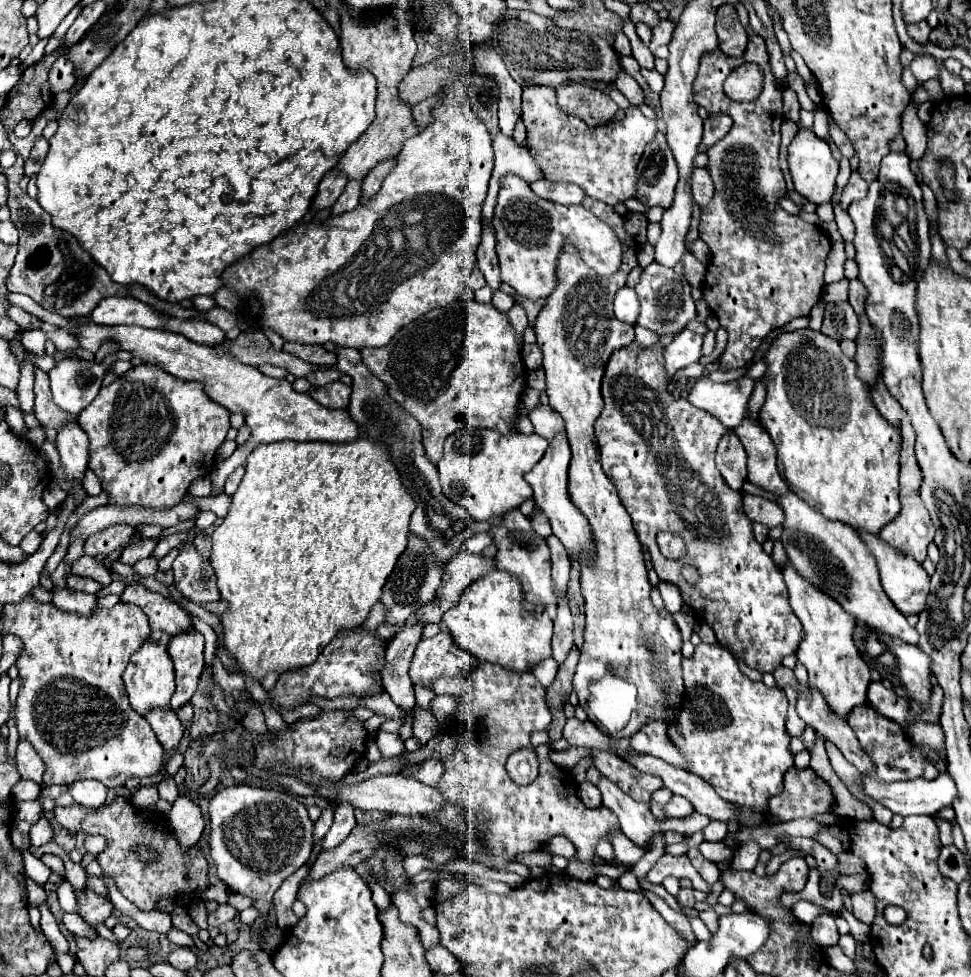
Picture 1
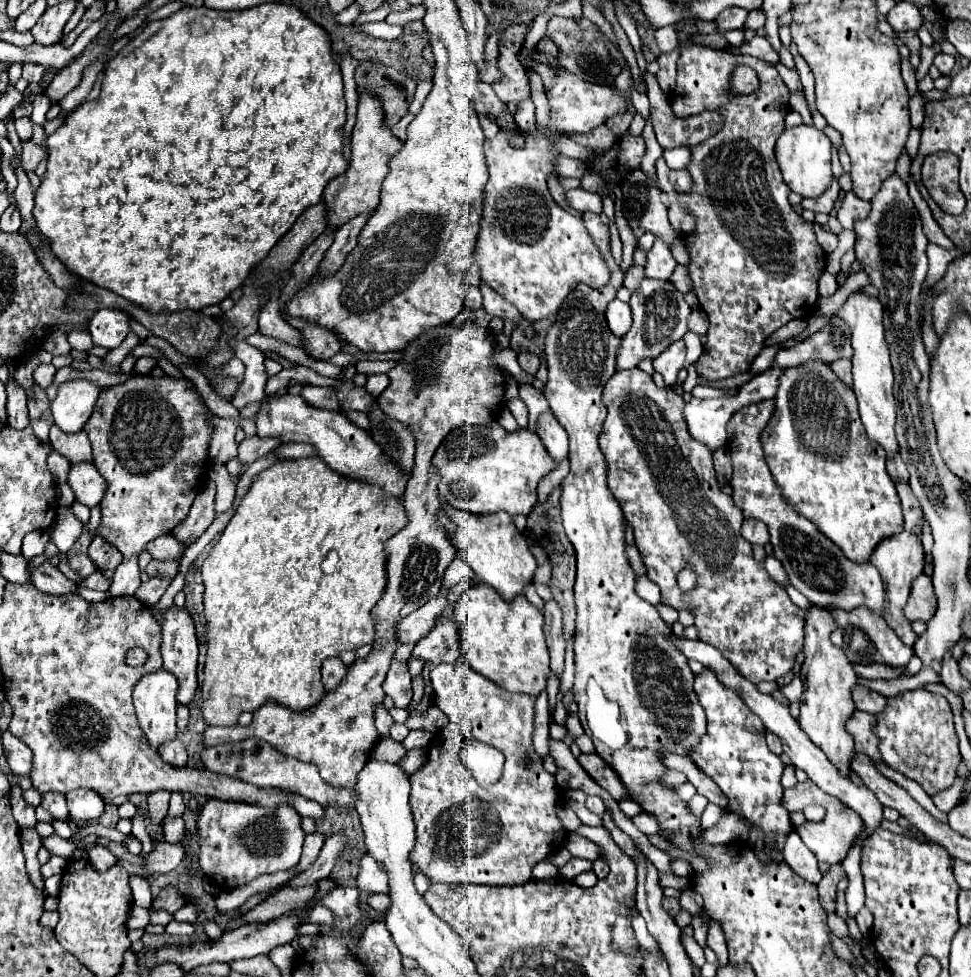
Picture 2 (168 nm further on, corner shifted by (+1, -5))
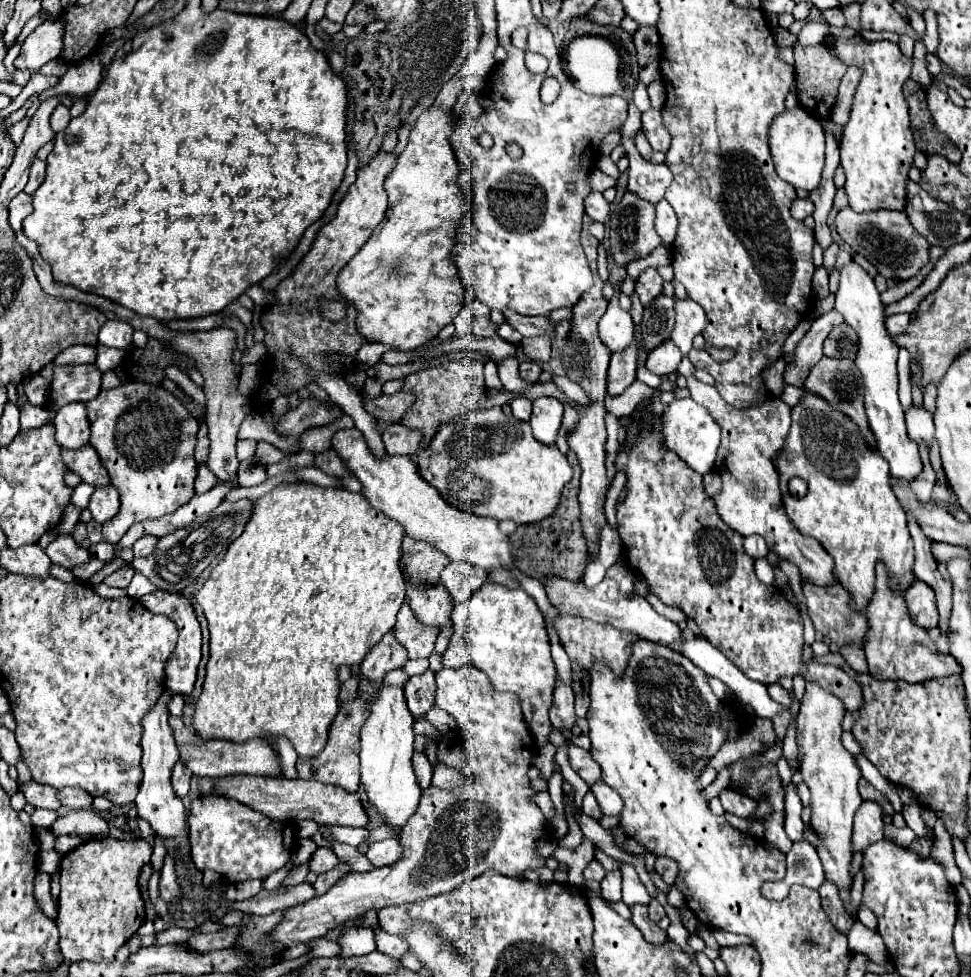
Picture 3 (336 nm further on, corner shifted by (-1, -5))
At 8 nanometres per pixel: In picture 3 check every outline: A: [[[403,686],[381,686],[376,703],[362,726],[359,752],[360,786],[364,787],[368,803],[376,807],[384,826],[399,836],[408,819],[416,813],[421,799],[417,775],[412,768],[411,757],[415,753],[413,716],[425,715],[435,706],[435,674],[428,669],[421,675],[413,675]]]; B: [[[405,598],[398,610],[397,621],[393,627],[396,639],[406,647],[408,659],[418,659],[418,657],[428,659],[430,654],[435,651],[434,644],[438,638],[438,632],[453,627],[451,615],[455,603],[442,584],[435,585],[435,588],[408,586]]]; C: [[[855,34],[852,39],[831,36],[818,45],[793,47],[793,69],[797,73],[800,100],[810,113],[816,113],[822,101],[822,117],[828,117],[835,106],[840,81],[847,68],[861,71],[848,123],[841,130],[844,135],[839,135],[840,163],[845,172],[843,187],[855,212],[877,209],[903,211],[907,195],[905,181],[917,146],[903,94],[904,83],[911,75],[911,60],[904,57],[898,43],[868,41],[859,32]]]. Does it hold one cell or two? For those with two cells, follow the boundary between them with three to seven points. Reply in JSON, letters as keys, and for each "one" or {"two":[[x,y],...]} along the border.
{"A":{"two":[[403,686],[403,697],[407,709],[413,715]]},"B":{"two":[[407,599],[407,605],[412,614],[426,627],[434,627],[438,631]]},"C":{"two":[[820,45],[830,51],[847,67]]}}

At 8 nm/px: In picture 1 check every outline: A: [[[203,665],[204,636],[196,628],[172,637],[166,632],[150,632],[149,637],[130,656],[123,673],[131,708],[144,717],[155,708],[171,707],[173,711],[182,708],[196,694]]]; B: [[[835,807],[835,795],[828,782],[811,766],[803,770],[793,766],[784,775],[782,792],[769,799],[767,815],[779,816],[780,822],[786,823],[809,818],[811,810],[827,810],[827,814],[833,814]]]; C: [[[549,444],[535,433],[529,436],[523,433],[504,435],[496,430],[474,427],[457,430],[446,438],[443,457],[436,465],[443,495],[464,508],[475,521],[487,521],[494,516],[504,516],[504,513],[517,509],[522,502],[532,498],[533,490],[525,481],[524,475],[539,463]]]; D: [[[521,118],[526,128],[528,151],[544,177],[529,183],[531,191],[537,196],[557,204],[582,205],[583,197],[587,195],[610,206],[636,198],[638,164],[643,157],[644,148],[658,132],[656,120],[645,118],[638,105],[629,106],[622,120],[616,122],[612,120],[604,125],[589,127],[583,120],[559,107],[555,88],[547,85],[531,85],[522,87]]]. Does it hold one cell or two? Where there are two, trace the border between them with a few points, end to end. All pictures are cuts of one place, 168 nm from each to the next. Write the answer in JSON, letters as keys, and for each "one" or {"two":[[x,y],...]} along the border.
{"A":{"two":[[171,637],[166,645],[174,673],[174,692],[169,699],[170,706]]},"B":"one","C":"one","D":{"two":[[544,178],[552,181],[575,183],[585,195]]}}

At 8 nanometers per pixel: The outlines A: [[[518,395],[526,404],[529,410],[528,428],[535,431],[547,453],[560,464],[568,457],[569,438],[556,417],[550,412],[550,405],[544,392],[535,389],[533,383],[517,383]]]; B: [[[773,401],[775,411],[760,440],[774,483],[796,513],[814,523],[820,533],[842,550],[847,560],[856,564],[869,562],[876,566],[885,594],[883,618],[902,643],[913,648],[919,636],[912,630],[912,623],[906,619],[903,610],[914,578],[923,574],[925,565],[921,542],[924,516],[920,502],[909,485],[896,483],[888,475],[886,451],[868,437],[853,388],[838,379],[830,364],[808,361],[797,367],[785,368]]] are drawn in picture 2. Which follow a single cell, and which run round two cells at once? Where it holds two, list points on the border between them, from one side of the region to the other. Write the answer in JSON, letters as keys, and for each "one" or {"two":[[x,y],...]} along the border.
{"A":{"two":[[549,411],[544,411],[539,416],[535,430]]},"B":{"two":[[896,483],[902,530],[882,540],[870,554],[869,561]]}}

